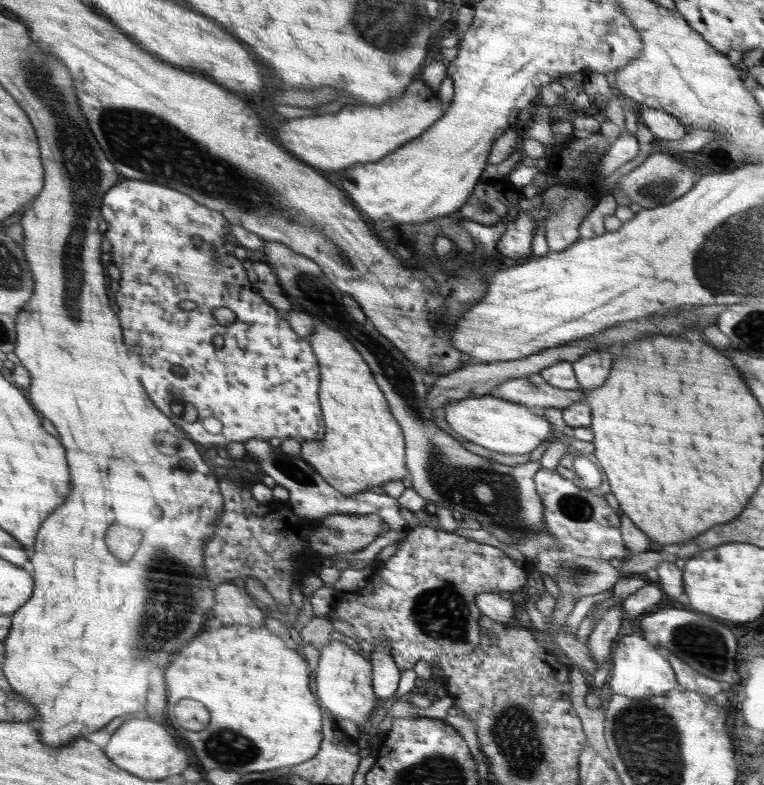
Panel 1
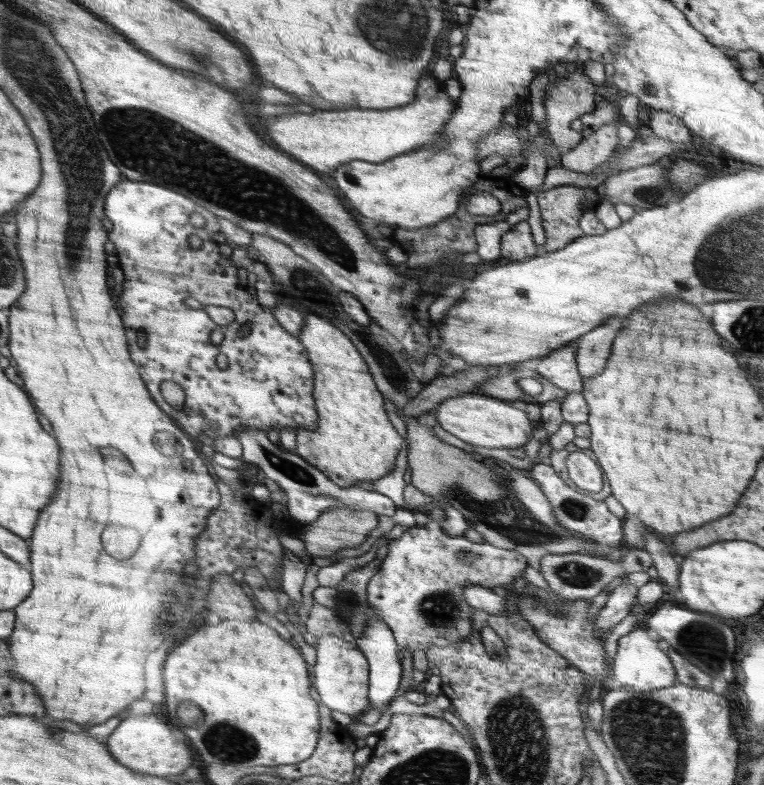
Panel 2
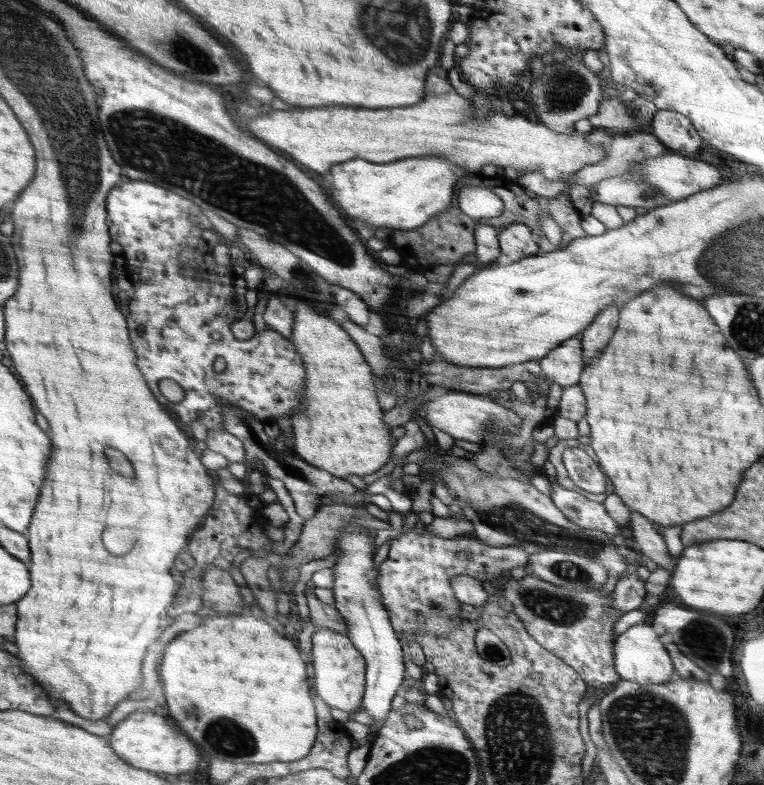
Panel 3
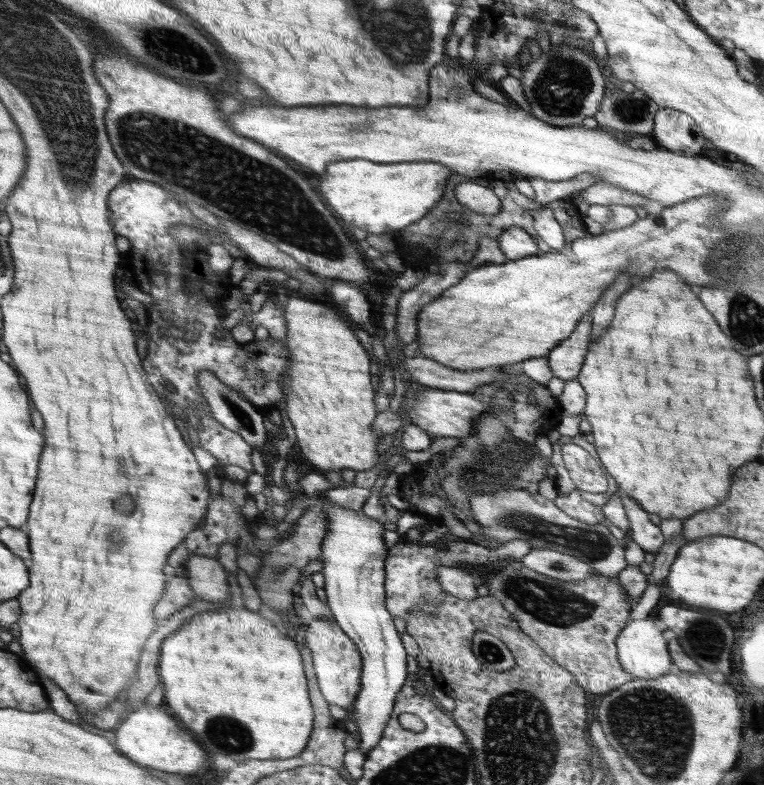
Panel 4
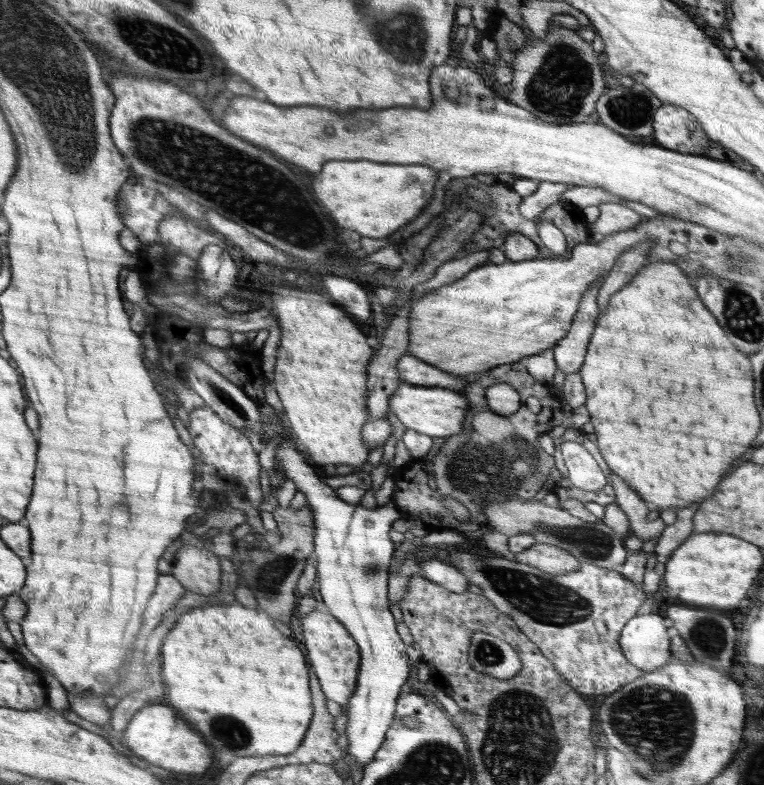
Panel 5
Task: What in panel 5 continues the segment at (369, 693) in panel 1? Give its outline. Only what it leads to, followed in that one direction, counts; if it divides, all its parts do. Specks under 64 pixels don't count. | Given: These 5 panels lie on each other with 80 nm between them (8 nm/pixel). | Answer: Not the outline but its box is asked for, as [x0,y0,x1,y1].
[300,606,361,707]

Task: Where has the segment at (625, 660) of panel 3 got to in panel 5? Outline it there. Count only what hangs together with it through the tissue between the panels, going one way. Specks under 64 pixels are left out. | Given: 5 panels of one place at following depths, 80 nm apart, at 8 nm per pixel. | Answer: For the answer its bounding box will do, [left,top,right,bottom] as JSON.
[618,610,671,673]

